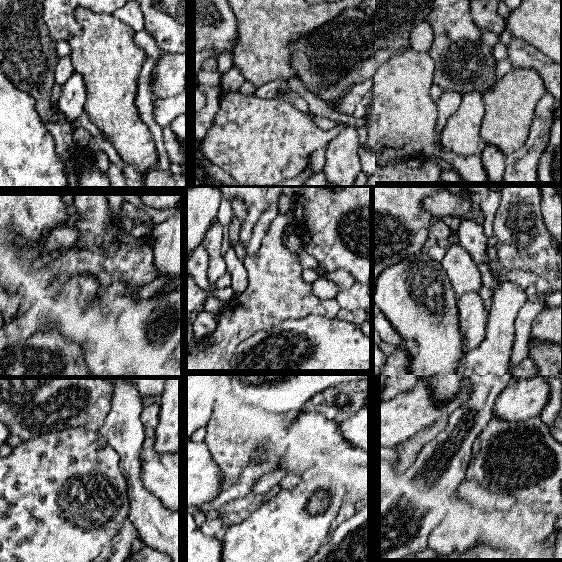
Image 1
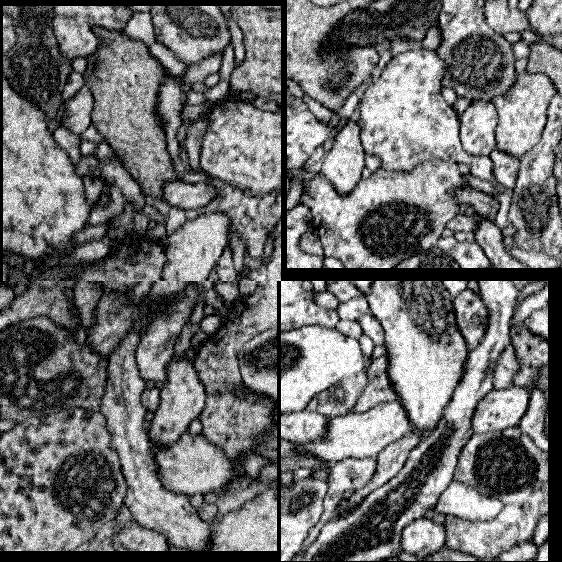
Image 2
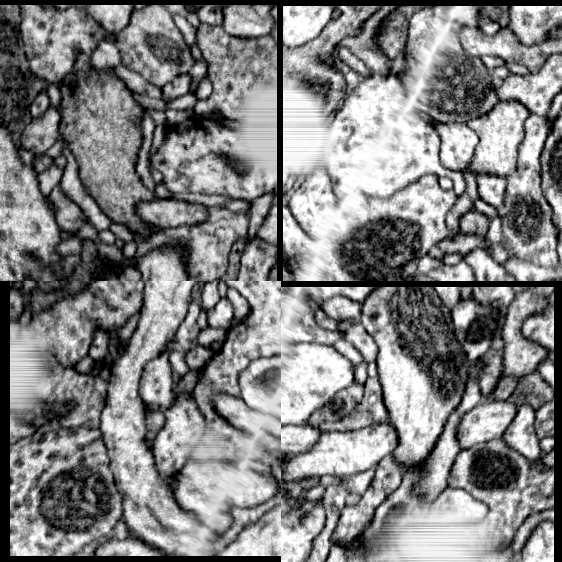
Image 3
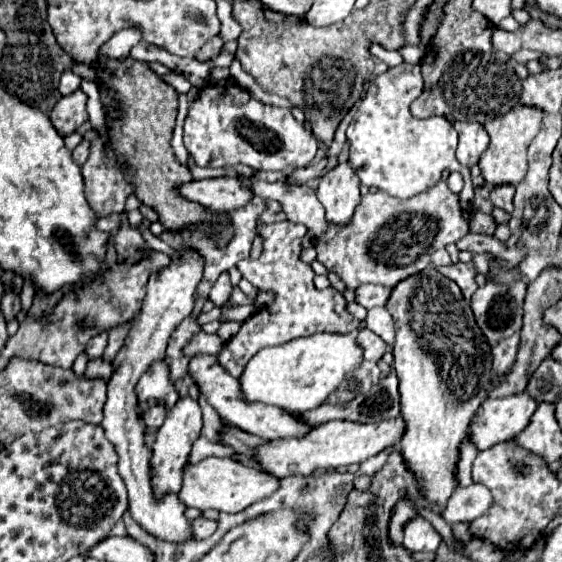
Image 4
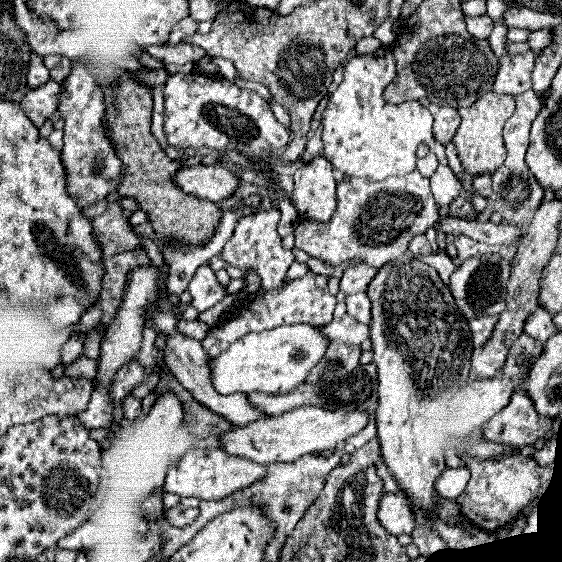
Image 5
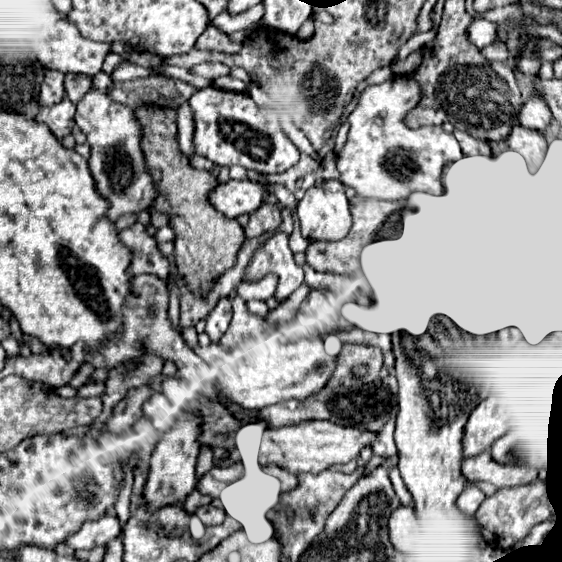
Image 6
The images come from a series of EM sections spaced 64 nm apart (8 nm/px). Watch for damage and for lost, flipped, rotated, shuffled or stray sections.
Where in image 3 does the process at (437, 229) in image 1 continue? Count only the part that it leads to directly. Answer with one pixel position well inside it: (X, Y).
(461, 244)

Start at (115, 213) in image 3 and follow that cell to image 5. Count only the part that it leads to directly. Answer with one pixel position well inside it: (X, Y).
(190, 220)

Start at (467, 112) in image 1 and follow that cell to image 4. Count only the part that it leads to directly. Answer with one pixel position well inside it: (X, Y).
(474, 140)

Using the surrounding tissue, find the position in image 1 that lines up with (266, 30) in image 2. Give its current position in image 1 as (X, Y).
(266, 18)

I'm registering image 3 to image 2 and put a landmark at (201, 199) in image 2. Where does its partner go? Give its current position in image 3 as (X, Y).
(169, 215)

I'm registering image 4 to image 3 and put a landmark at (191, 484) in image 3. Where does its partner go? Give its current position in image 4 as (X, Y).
(188, 477)

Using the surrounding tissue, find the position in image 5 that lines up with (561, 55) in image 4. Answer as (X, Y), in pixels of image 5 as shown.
(533, 34)

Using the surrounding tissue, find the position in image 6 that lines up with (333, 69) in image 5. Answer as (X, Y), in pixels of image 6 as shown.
(350, 90)

